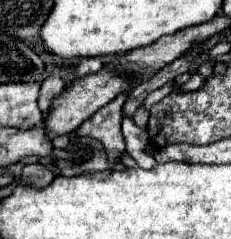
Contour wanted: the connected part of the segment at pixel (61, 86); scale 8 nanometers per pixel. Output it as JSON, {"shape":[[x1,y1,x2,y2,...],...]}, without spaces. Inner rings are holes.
{"shape":[[49,76,43,84,41,84,41,96,39,96,39,108,43,114,49,112,51,102,65,90,65,82,59,76]]}

